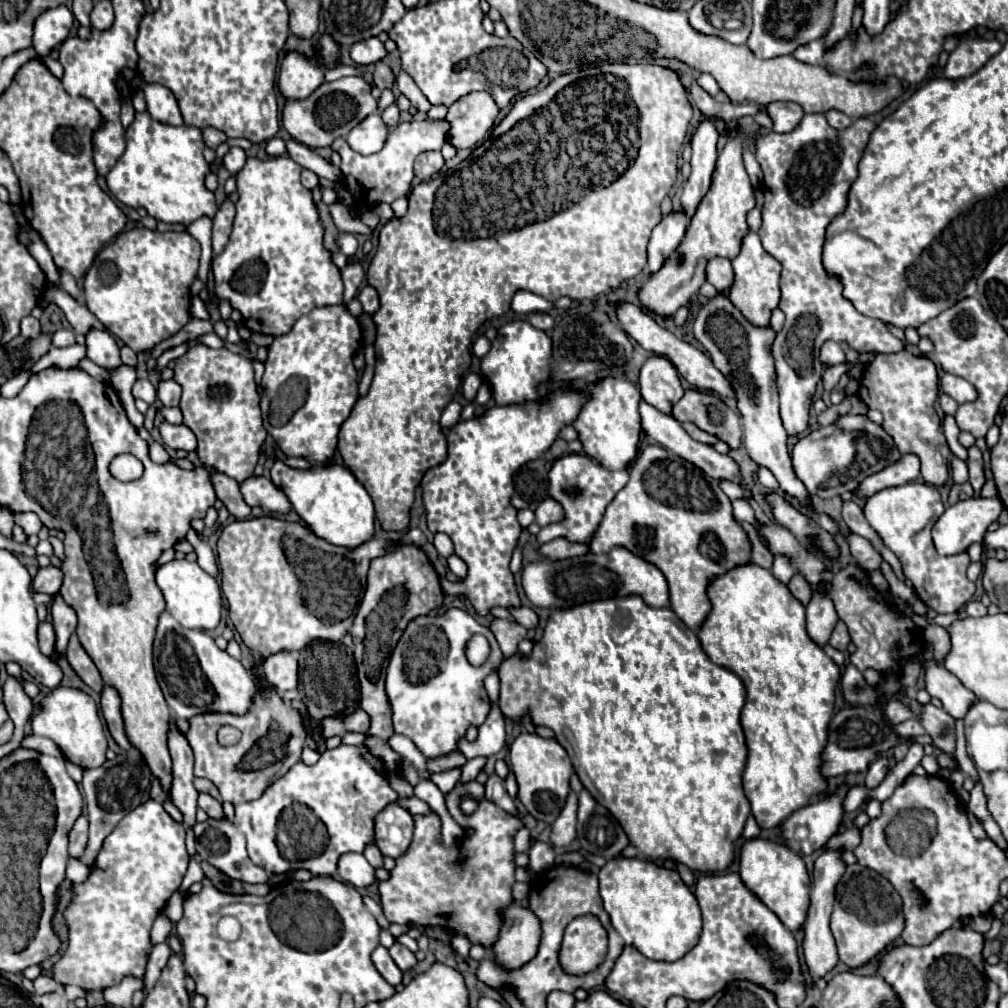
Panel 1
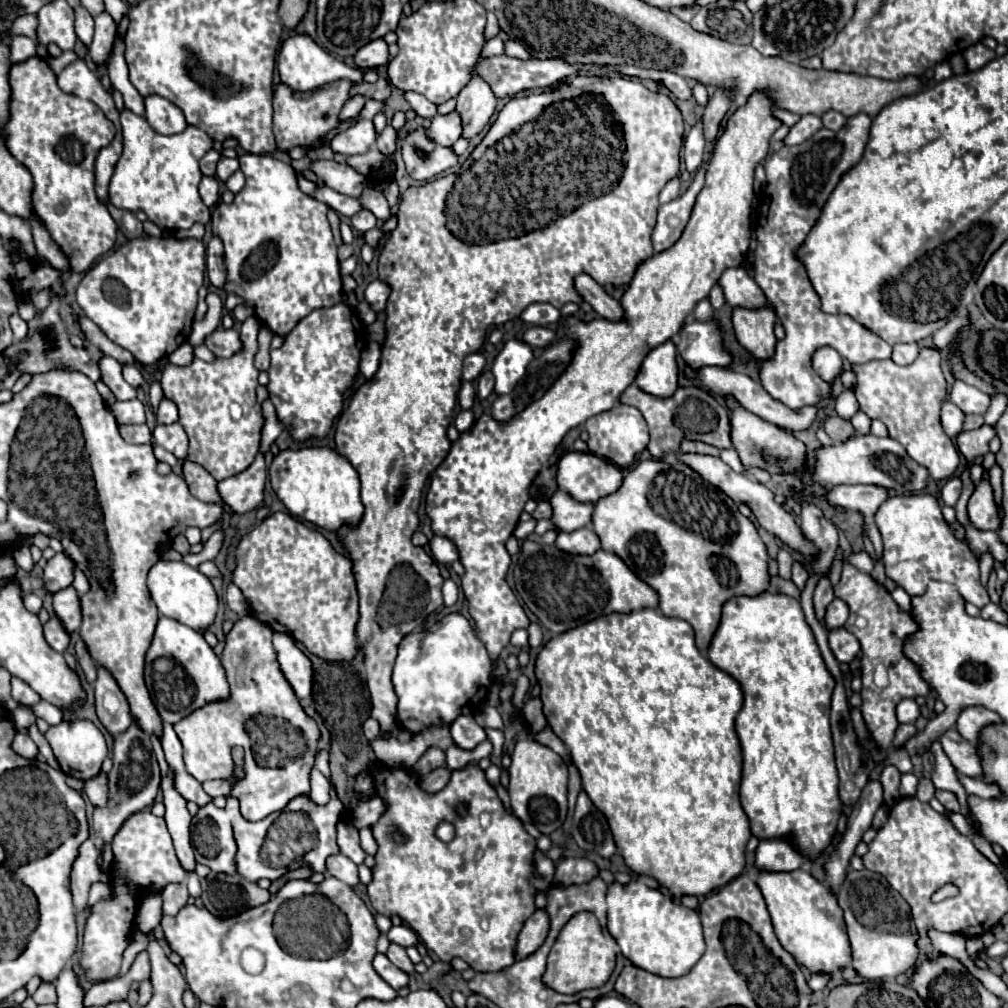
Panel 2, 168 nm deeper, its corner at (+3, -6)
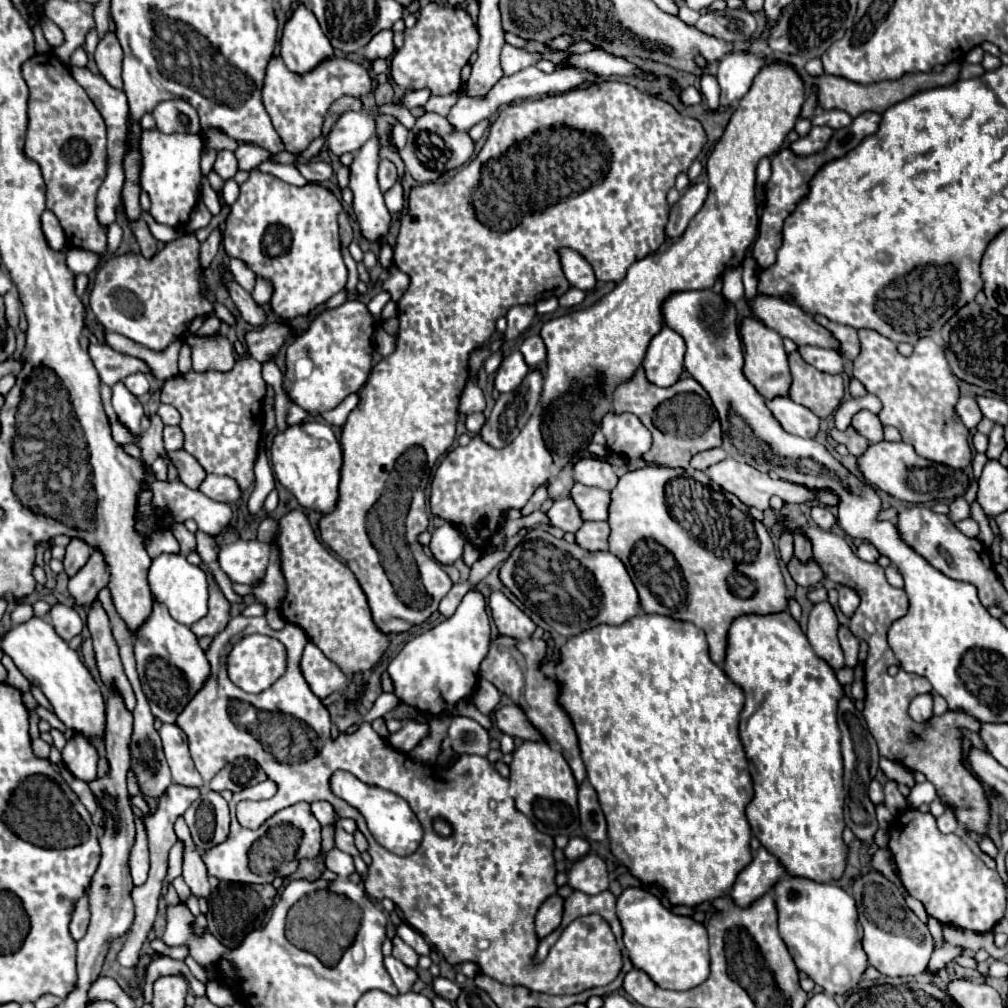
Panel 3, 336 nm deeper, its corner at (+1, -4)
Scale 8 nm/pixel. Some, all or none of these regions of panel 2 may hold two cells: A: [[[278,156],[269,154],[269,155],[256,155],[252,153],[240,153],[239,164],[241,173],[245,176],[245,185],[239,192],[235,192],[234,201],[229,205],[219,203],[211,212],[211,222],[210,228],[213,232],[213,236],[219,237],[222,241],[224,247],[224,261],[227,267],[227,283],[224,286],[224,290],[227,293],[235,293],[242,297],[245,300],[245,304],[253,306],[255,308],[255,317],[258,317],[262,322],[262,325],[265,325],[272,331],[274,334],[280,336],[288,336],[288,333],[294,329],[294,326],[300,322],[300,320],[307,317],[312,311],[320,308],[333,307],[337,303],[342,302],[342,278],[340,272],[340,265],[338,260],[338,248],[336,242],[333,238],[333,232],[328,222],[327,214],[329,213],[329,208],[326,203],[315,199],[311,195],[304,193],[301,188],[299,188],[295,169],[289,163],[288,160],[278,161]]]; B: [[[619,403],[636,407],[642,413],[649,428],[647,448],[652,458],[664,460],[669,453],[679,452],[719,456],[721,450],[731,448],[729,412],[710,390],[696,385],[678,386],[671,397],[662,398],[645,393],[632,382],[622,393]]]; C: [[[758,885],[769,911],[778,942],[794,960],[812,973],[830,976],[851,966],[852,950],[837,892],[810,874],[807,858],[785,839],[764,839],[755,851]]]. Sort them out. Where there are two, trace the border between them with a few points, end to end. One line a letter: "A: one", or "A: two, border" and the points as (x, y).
A: one
B: two, border (720, 450), (712, 444), (685, 439), (680, 444), (680, 451)
C: two, border (805, 867), (787, 871), (760, 870), (758, 872)

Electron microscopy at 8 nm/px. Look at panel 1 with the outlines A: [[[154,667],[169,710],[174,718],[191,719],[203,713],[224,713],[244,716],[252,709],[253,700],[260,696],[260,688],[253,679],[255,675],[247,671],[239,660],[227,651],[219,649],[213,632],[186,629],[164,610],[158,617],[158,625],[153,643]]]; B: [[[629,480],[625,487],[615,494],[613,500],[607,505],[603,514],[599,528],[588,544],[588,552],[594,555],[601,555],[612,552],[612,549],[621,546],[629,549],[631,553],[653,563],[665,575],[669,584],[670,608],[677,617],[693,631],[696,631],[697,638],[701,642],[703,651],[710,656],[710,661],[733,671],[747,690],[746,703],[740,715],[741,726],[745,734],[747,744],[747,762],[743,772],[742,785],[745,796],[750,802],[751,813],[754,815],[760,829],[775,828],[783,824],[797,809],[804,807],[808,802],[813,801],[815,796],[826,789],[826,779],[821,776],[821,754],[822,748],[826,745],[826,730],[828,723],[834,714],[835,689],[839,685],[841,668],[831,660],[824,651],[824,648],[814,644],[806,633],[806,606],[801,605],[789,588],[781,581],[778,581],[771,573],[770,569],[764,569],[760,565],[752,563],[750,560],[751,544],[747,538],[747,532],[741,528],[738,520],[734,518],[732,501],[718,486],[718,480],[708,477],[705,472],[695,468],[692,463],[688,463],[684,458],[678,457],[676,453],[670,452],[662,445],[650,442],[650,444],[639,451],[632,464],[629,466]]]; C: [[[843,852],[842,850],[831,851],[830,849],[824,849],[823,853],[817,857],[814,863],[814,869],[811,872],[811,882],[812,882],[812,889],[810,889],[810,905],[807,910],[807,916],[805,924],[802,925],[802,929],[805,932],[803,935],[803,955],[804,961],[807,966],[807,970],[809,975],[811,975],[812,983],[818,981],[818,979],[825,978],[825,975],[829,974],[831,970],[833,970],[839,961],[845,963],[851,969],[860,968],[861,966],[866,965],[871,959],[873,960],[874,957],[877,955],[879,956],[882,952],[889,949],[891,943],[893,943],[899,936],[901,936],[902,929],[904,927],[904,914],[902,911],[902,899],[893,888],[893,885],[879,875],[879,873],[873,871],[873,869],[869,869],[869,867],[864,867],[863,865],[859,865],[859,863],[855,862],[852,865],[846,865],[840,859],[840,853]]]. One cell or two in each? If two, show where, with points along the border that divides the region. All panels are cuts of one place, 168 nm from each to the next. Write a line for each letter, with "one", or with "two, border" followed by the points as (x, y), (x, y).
A: one
B: two, border (750, 561), (737, 564), (717, 574), (707, 584), (706, 595), (710, 608), (696, 632)
C: two, border (846, 865), (835, 885), (835, 898), (829, 915), (829, 927), (837, 956), (840, 960)

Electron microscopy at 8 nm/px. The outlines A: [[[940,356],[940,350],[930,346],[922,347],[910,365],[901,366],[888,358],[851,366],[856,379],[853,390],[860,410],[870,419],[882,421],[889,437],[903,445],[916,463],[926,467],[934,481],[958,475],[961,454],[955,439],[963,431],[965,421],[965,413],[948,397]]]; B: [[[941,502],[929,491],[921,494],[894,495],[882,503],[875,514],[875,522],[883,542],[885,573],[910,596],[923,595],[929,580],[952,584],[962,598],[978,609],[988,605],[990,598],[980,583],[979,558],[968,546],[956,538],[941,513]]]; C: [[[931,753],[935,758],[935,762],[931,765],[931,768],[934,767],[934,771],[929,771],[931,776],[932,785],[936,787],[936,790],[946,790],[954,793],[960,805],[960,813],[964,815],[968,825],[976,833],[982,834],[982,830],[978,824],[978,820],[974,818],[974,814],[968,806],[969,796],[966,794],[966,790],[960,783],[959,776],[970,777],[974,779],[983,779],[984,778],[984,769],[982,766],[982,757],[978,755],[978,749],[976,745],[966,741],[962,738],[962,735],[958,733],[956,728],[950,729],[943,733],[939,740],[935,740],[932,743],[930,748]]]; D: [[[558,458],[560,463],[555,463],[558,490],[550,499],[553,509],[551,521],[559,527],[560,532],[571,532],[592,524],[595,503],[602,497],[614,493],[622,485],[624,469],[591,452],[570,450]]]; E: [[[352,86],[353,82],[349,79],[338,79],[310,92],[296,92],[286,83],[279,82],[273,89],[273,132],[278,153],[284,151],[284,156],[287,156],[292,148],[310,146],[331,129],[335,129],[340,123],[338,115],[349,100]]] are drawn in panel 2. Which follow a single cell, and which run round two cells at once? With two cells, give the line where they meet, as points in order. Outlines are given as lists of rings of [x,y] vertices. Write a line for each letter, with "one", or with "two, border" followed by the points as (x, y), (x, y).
A: two, border (948, 397), (942, 403), (940, 409), (940, 422), (943, 430), (954, 440)
B: one
C: two, border (939, 740), (943, 752), (959, 775)
D: two, border (558, 488), (563, 488), (577, 500), (594, 504)
E: one

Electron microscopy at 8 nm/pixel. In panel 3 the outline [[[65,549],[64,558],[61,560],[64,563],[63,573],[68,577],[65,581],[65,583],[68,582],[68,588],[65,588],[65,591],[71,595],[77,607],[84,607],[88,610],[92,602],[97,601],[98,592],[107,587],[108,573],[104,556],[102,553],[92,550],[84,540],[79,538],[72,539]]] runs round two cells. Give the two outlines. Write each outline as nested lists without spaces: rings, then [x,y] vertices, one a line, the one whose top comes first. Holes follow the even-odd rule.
[[[79,538],[72,539],[65,549],[65,555],[61,561],[64,563],[63,573],[68,577],[67,579],[69,579],[74,577],[74,575],[86,565],[93,550],[84,540]]]
[[[93,550],[91,557],[88,558],[86,565],[74,575],[74,577],[66,579],[68,592],[77,607],[84,607],[88,610],[92,602],[97,601],[98,592],[107,587],[108,573],[106,563],[102,553]]]

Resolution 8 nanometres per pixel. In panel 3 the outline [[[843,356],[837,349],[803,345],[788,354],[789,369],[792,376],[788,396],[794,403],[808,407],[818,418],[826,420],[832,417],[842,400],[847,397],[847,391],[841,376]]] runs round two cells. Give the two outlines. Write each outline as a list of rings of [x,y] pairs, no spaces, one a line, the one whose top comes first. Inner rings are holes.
[[[803,345],[797,348],[806,363],[829,375],[842,374],[843,356],[837,349]]]
[[[798,350],[788,354],[792,376],[788,396],[794,403],[808,407],[818,418],[832,417],[847,397],[841,374],[829,375],[806,363]]]

